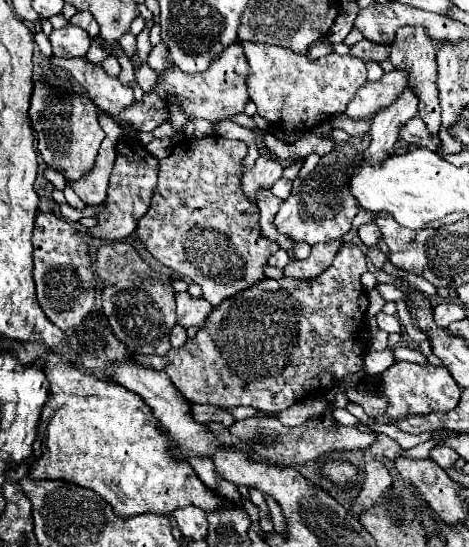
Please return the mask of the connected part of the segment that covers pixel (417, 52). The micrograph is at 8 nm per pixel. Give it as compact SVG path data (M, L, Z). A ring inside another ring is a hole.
M402 27L390 47L390 61L396 69L408 73L408 87L418 95L420 109L418 115L426 123L428 131L436 135L440 131L440 105L438 105L438 89L434 85L436 81L436 47L432 45L430 37L422 27Z

